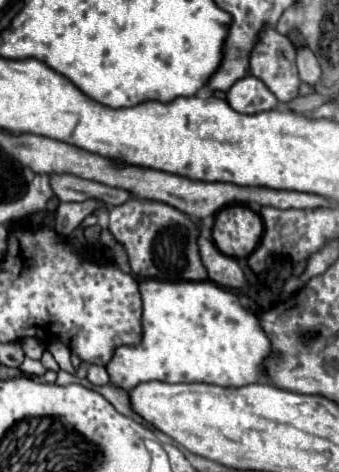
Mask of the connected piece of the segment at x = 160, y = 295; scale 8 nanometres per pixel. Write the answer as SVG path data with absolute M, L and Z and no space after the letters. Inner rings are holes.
M146 278L140 280L138 288L142 294L142 338L134 346L114 348L114 354L106 364L112 386L130 392L142 382L158 380L168 384L204 382L224 388L240 388L266 378L266 368L262 362L270 358L272 344L262 330L258 316L240 304L238 294L220 288L210 280L204 280L202 284L170 284Z

